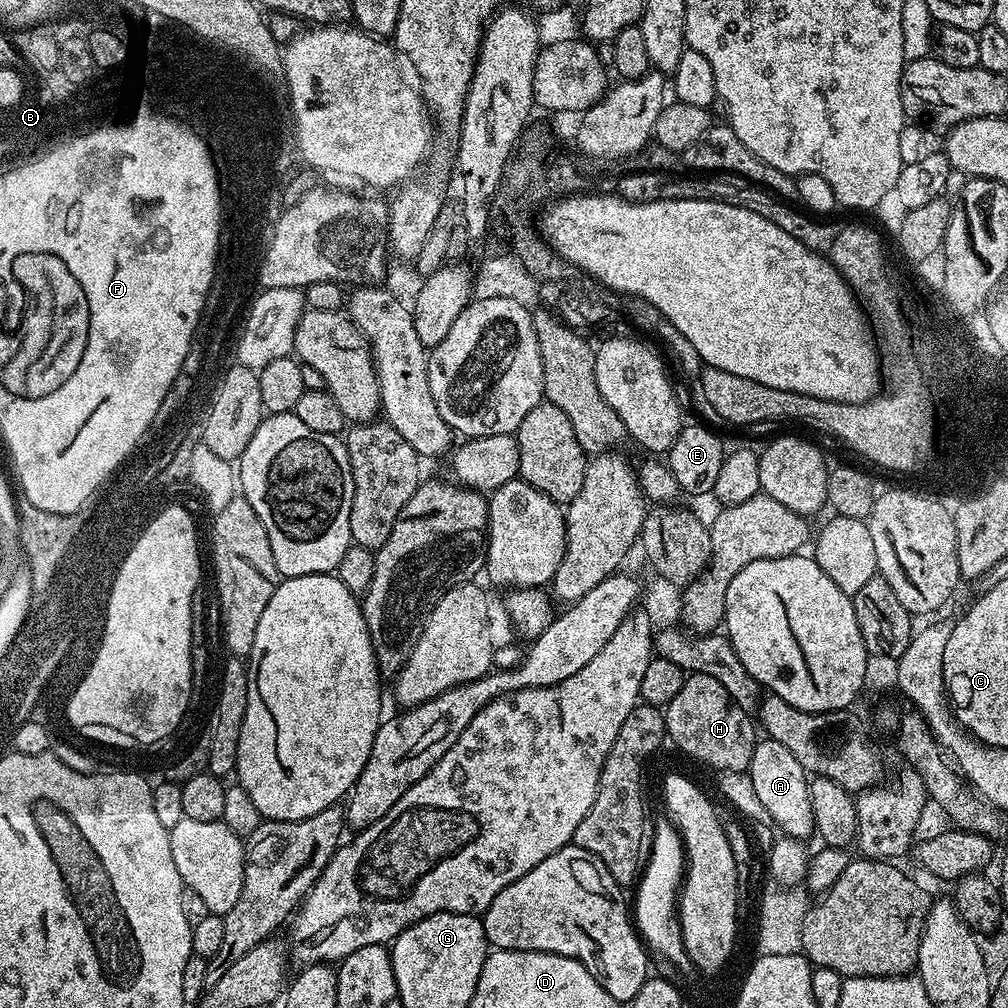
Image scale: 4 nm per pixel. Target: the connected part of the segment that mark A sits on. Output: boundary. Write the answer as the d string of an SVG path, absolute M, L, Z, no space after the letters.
M764 738L756 743L747 774L754 782L754 791L762 806L766 806L766 814L770 814L772 824L780 827L783 835L804 842L808 835L811 837L815 833L814 814L810 810L809 773L805 772L798 758L782 746L782 742Z

